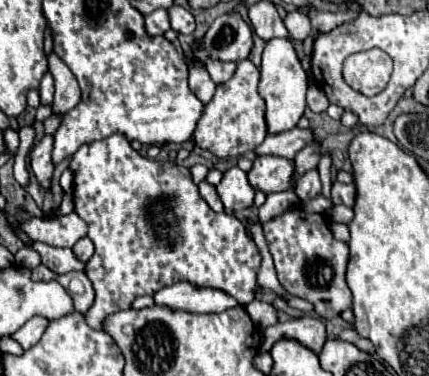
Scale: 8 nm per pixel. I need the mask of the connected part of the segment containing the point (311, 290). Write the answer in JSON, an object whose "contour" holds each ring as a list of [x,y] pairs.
{"contour":[[[291,209],[281,217],[263,223],[263,233],[275,261],[277,277],[287,293],[311,301],[319,317],[325,319],[337,317],[351,307],[351,291],[345,283],[349,247],[333,237],[323,215]]]}

